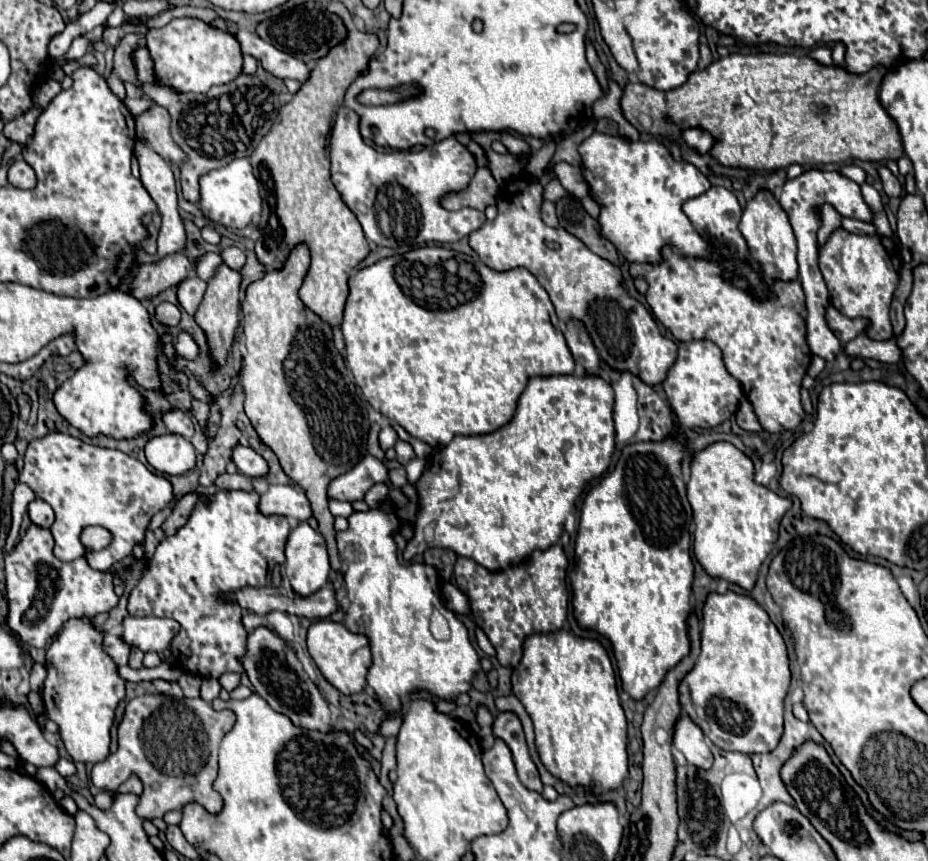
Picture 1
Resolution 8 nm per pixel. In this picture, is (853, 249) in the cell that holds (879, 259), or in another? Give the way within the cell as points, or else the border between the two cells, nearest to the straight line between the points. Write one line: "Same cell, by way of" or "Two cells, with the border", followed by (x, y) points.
Same cell, by way of (866, 240)

